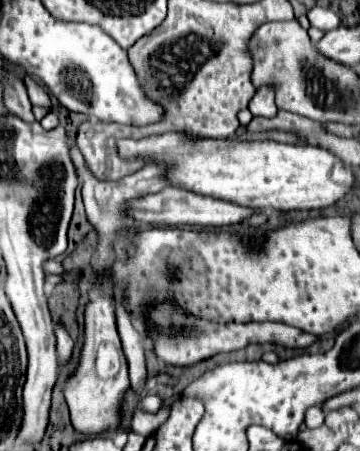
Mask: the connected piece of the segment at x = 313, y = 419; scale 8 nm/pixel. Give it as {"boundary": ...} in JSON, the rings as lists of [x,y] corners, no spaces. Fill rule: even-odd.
{"boundary":[[[311,407],[307,413],[305,413],[305,425],[309,427],[309,429],[317,429],[317,427],[321,427],[323,425],[323,411],[321,411],[321,407]]]}

